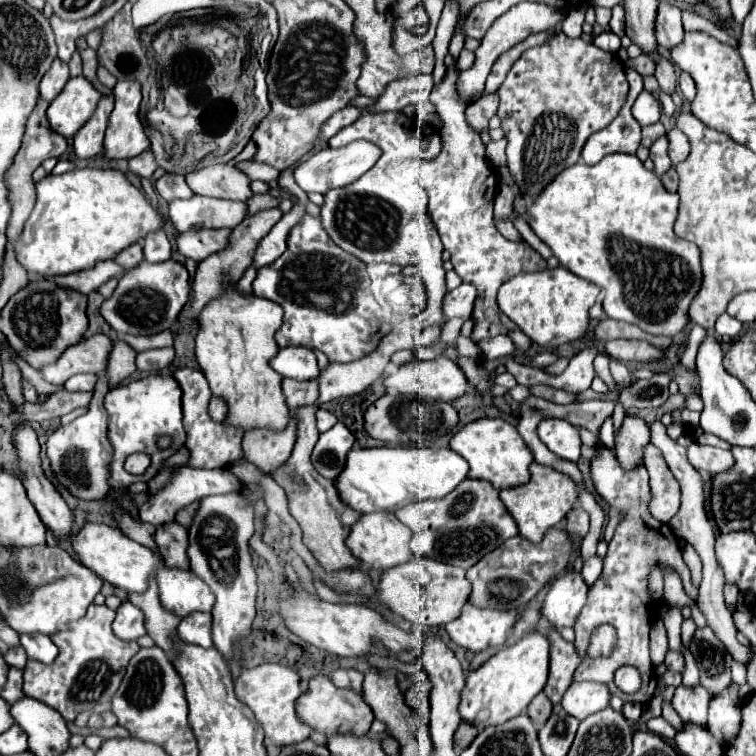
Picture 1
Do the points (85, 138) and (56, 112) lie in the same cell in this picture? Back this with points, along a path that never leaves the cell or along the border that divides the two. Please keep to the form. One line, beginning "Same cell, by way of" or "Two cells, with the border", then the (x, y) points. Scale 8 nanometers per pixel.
Two cells, with the border (73, 137), (91, 119), (104, 95)

